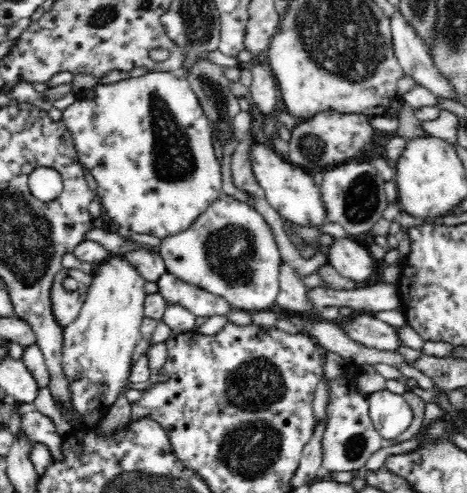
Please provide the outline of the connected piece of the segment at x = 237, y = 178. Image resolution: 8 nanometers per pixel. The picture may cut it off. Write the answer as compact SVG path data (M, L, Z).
M247 133L239 138L239 143L231 156L232 182L238 190L247 193L251 197L264 198L264 192L253 176L252 165L248 162L249 144L256 144L255 137Z

